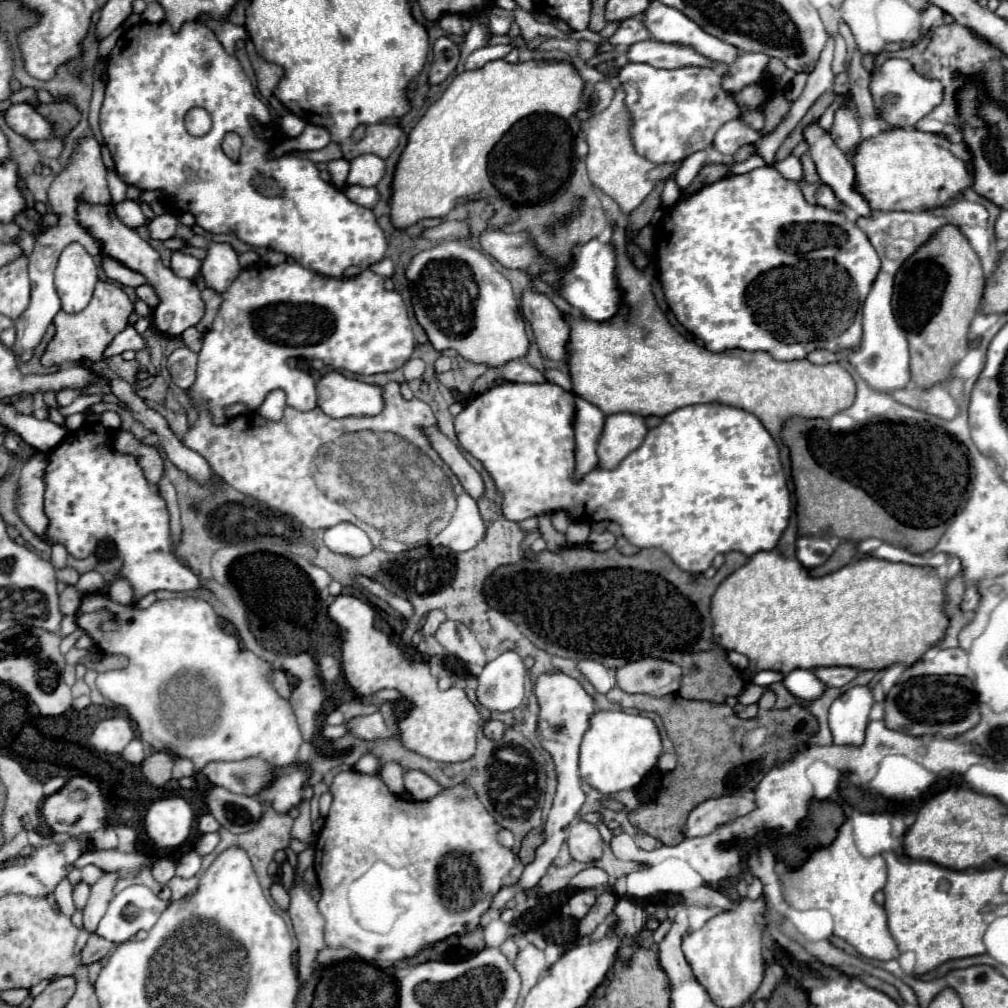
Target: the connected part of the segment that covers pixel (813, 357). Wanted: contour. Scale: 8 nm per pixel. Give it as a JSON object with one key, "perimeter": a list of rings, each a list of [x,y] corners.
{"perimeter":[[[813,350],[807,356],[807,360],[813,362],[813,364],[827,364],[827,362],[833,362],[835,360],[835,354],[829,352],[829,350]]]}

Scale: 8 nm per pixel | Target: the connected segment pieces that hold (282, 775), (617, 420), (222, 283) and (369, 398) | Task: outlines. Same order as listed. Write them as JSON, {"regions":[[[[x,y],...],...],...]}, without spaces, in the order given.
{"regions":[[[[291,764],[287,768],[277,768],[277,776],[271,782],[271,786],[261,790],[257,798],[271,802],[271,806],[279,814],[287,814],[303,798],[313,796],[313,790],[311,786],[305,786],[305,780],[307,780],[307,772],[303,772],[303,766]]],[[[611,414],[605,418],[603,436],[597,446],[599,466],[615,468],[627,454],[641,446],[647,434],[647,426],[641,416],[635,414]]],[[[211,244],[207,248],[207,258],[201,266],[201,274],[207,288],[215,290],[217,294],[223,294],[239,276],[239,272],[241,266],[237,254],[229,244]]],[[[337,370],[327,372],[315,382],[317,406],[331,418],[375,416],[383,408],[381,388],[351,380]]]]}

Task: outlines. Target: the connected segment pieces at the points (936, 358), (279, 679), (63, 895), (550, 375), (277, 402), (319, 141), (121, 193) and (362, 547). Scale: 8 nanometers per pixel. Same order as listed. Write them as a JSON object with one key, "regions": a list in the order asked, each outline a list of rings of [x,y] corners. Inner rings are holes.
{"regions":[[[[953,224],[941,226],[907,262],[895,274],[893,310],[907,332],[911,378],[919,388],[931,388],[945,382],[951,368],[969,352],[967,332],[983,298],[985,276],[979,256]]],[[[275,670],[275,674],[273,674],[273,684],[275,684],[275,690],[277,690],[283,698],[289,698],[289,696],[291,696],[291,686],[289,686],[289,682],[287,682],[285,672]]],[[[63,878],[63,882],[59,882],[59,886],[55,886],[53,896],[55,896],[61,912],[71,916],[71,912],[73,912],[71,910],[71,882],[67,878]]],[[[549,368],[549,370],[543,372],[543,376],[545,376],[549,382],[559,384],[559,386],[565,388],[565,390],[571,390],[571,380],[569,380],[569,374],[567,374],[567,372],[563,372],[563,370],[555,370],[555,368]]],[[[278,389],[267,394],[267,398],[261,402],[261,406],[255,410],[257,414],[261,414],[263,418],[271,420],[271,422],[277,422],[283,418],[283,408],[286,407],[286,395]]],[[[307,124],[305,130],[301,132],[301,136],[285,140],[279,148],[275,148],[271,152],[271,156],[279,156],[283,152],[289,150],[299,150],[299,152],[311,152],[311,150],[321,150],[331,142],[331,136],[327,132],[327,128],[323,126],[315,126],[315,124]]],[[[107,170],[107,184],[109,184],[111,202],[113,202],[113,204],[123,202],[123,200],[125,200],[125,194],[127,194],[127,184],[125,184],[113,170]]],[[[341,522],[333,528],[325,530],[325,544],[339,554],[349,554],[353,558],[361,558],[371,552],[369,536],[351,522]]]]}

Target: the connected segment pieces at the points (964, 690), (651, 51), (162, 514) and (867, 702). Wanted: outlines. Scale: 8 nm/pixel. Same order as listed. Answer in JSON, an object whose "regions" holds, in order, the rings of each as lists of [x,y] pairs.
{"regions":[[[[919,676],[911,678],[903,684],[895,684],[887,696],[885,696],[885,714],[883,722],[887,728],[905,732],[911,736],[935,736],[941,734],[945,738],[963,734],[971,730],[979,722],[979,708],[977,708],[977,698],[975,698],[975,688],[969,678],[963,676]]],[[[643,40],[635,42],[627,50],[629,62],[645,62],[655,68],[683,68],[683,66],[709,66],[715,68],[717,64],[709,58],[703,58],[697,50],[691,50],[691,46],[679,46],[679,44],[667,44],[657,40]]],[[[89,422],[75,432],[69,432],[67,438],[47,454],[43,480],[45,480],[43,510],[45,516],[49,518],[49,526],[45,530],[43,540],[49,546],[63,544],[71,556],[87,558],[96,550],[98,545],[96,540],[115,542],[123,558],[123,576],[131,582],[137,600],[155,590],[191,592],[201,586],[197,574],[191,568],[183,566],[173,554],[169,538],[169,510],[157,486],[145,480],[145,474],[135,456],[113,450],[113,432],[105,428],[101,422]]],[[[853,686],[839,696],[831,706],[829,728],[835,744],[861,744],[869,722],[869,710],[873,706],[873,694],[869,686]]]]}

